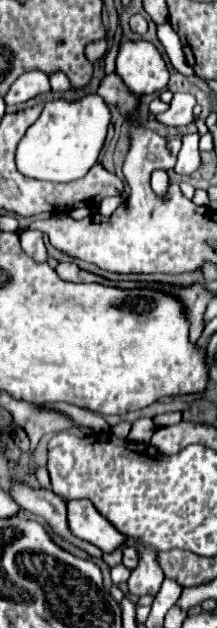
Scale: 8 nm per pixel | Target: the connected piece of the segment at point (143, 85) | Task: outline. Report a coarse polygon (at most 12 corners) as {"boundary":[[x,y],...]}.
{"boundary":[[148,41],[122,43],[116,73],[134,95],[168,85]]}

